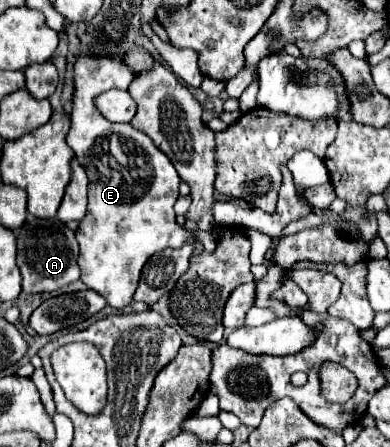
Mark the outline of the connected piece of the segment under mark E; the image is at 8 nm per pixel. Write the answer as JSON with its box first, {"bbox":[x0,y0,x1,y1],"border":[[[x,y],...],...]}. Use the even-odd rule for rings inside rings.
{"bbox":[67,53,216,309],"border":[[[79,53],[79,57],[75,59],[73,65],[73,83],[75,83],[75,91],[73,91],[73,111],[71,111],[71,131],[67,135],[67,145],[75,151],[79,165],[85,169],[87,177],[89,177],[89,207],[87,207],[87,215],[79,225],[77,231],[77,241],[81,245],[79,251],[79,267],[81,267],[81,281],[97,291],[101,297],[105,297],[107,305],[115,307],[115,309],[123,309],[125,305],[129,305],[133,301],[133,293],[137,289],[139,283],[139,275],[143,265],[147,263],[147,259],[157,253],[163,251],[167,247],[181,247],[190,237],[195,237],[200,242],[204,250],[213,252],[216,248],[216,240],[213,239],[211,232],[205,231],[188,231],[181,227],[175,221],[175,213],[173,213],[173,205],[179,197],[179,183],[181,177],[175,171],[171,159],[156,147],[151,138],[140,130],[135,129],[130,123],[113,123],[108,121],[99,113],[99,109],[95,107],[95,97],[117,87],[117,89],[127,89],[133,81],[133,71],[127,67],[127,63],[123,59],[119,59],[119,55],[89,55],[89,53]],[[111,135],[119,135],[121,145],[131,145],[135,143],[137,151],[131,147],[125,147],[125,155],[127,159],[131,155],[139,155],[133,165],[121,167],[115,157],[111,157],[109,153],[109,141]]]}

